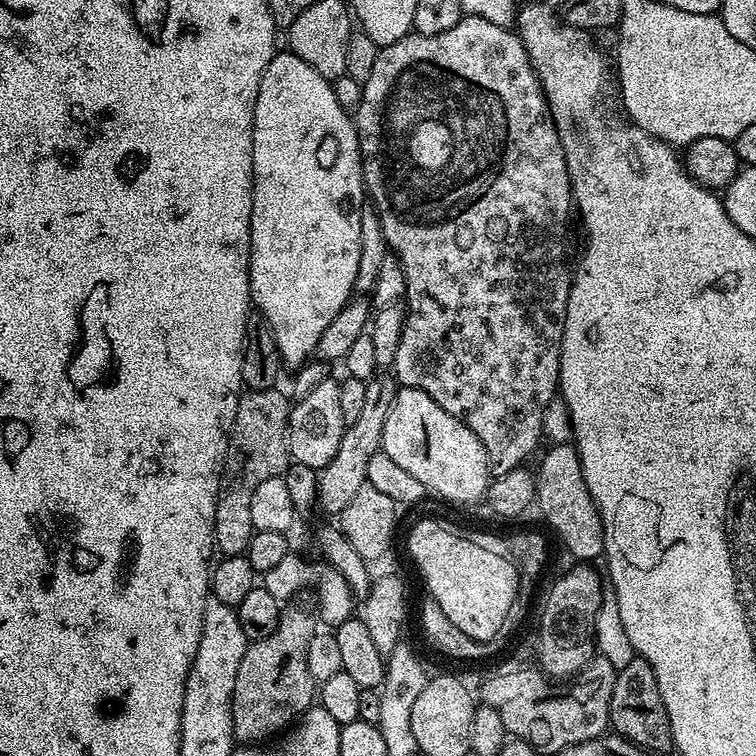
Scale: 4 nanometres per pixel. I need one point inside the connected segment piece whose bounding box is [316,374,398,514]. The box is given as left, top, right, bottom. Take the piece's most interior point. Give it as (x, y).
(345, 474)

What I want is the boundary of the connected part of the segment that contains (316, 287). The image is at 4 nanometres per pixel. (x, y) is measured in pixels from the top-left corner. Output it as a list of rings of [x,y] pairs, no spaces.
[[[287,50],[277,51],[270,66],[262,74],[262,82],[258,86],[258,102],[254,106],[254,122],[252,123],[252,217],[250,218],[250,258],[248,259],[248,285],[252,291],[250,297],[255,311],[261,312],[270,326],[280,351],[281,361],[285,365],[299,366],[315,353],[318,342],[322,338],[322,330],[334,322],[338,310],[345,308],[353,299],[355,274],[358,272],[359,258],[359,224],[357,213],[348,212],[344,203],[349,200],[356,206],[363,205],[366,200],[364,191],[364,165],[360,163],[360,143],[356,137],[356,125],[353,117],[342,106],[338,106],[338,98],[334,98],[332,81],[322,78],[314,66],[306,66],[302,58],[298,58]]]

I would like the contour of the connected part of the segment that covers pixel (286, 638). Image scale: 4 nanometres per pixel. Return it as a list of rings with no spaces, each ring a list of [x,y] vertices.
[[[285,607],[280,613],[278,628],[274,630],[274,634],[270,634],[270,638],[265,640],[249,643],[246,654],[238,665],[238,678],[234,678],[232,695],[232,735],[241,745],[252,746],[283,733],[313,707],[318,696],[318,684],[306,666],[306,646],[310,646],[310,638],[318,630],[317,617],[313,613],[312,616],[304,608]]]

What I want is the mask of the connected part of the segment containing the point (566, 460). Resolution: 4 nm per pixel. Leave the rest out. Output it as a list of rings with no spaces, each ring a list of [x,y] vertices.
[[[571,443],[552,444],[549,452],[540,460],[540,469],[535,469],[536,499],[544,520],[556,531],[560,544],[576,562],[596,562],[604,554],[604,527],[602,518],[586,490],[582,478],[580,456]]]

